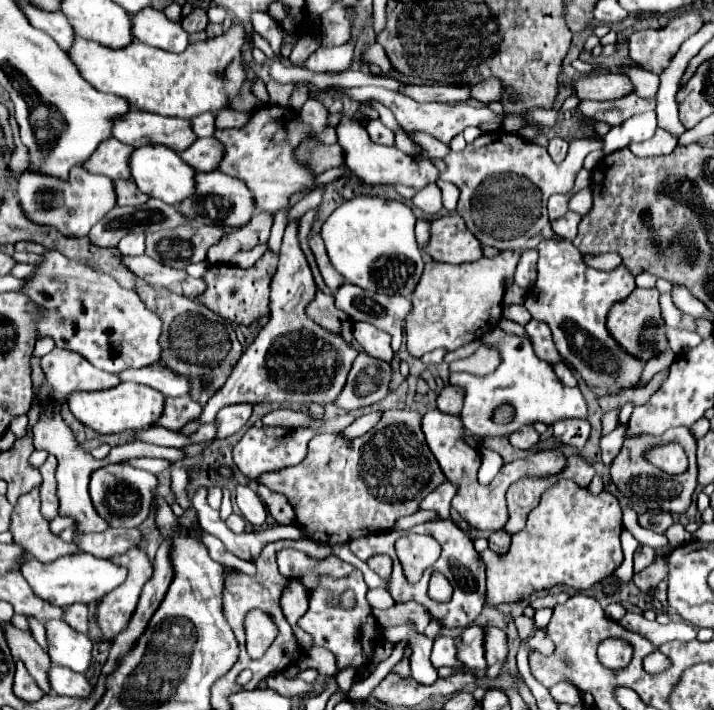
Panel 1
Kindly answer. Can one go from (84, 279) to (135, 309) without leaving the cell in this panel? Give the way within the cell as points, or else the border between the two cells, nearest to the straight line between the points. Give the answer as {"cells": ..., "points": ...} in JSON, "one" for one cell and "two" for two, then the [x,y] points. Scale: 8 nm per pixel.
{"cells":"one","points":[[108,288]]}

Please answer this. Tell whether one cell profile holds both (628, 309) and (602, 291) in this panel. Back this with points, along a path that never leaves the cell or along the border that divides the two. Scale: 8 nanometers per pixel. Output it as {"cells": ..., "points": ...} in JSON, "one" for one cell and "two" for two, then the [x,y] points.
{"cells":"two","points":[[636,288],[626,299],[614,303],[609,308],[605,326],[611,338],[620,345],[621,350],[627,351],[633,358],[639,359],[645,364]]}

